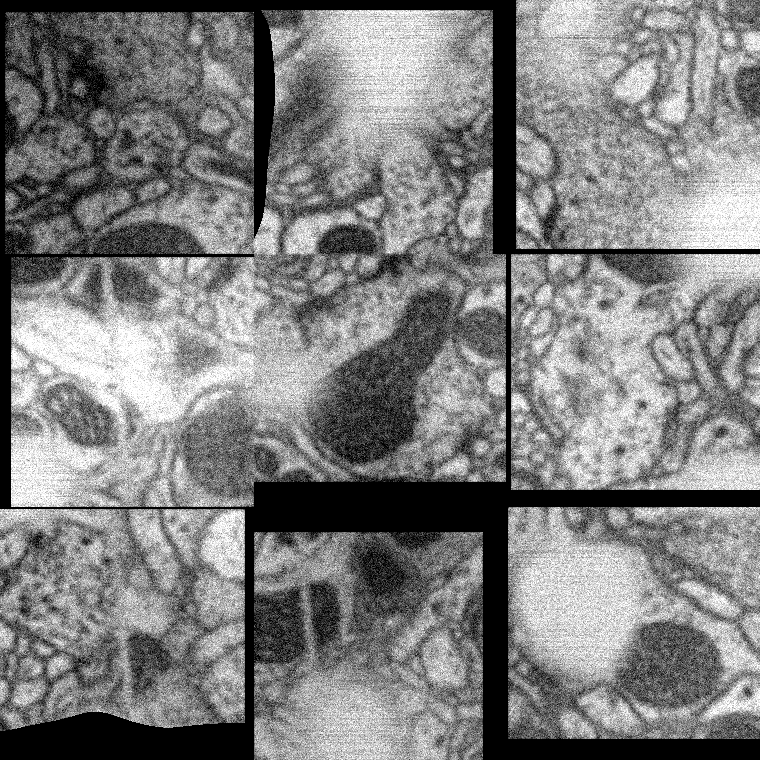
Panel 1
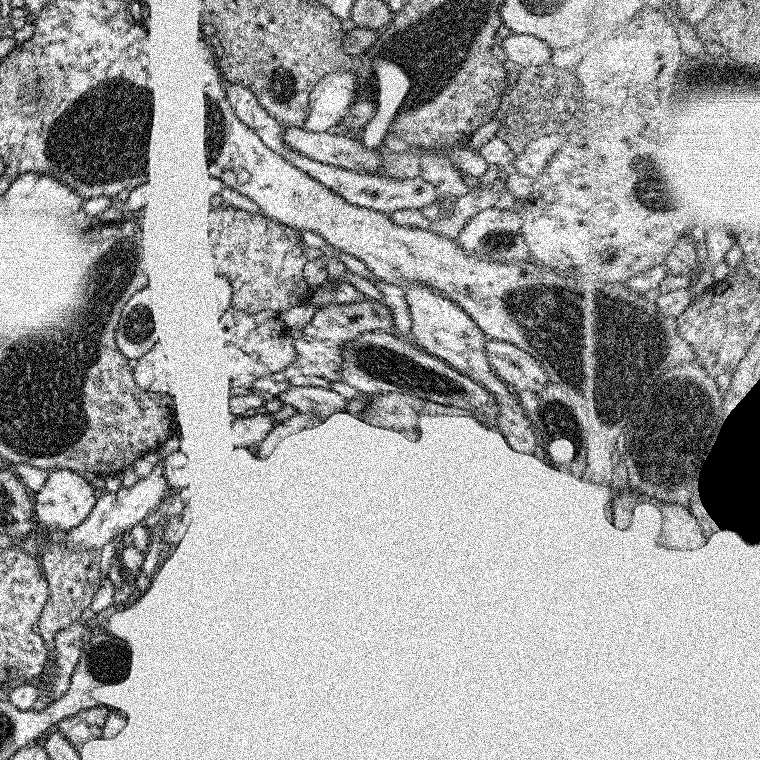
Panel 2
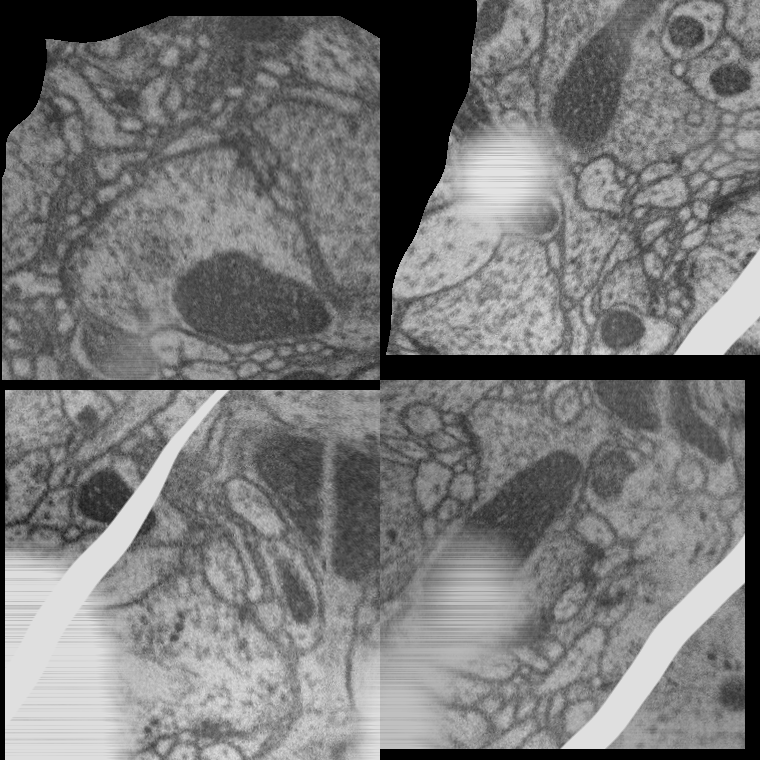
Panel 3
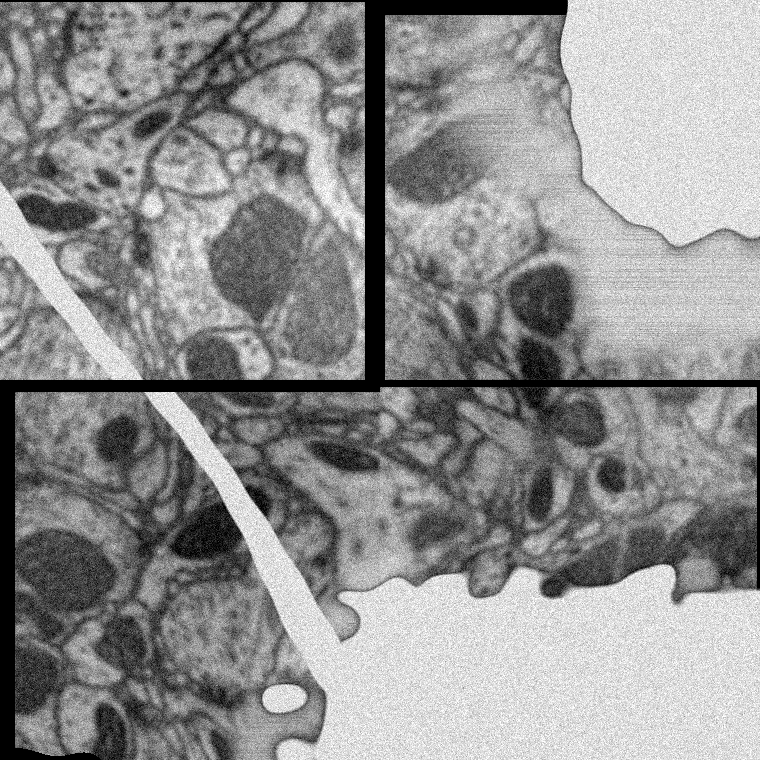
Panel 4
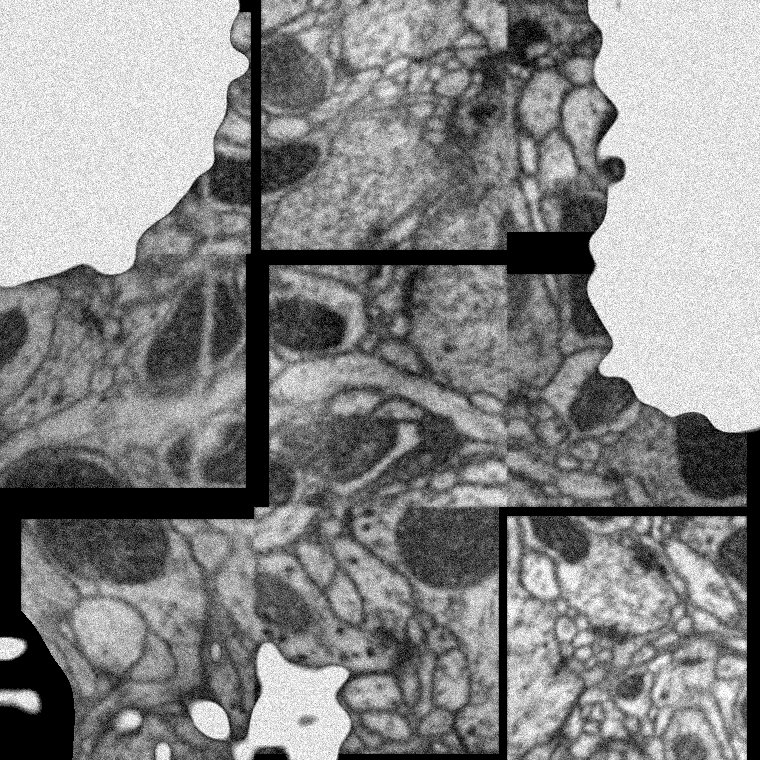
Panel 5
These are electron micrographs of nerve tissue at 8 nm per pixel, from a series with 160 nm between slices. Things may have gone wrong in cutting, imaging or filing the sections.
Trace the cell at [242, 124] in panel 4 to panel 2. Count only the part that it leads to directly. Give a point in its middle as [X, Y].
[339, 151]

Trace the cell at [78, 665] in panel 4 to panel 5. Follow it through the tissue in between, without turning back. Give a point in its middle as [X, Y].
[709, 592]

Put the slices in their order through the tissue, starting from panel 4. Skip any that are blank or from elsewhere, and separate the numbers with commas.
4, 5, 1, 2, 3

